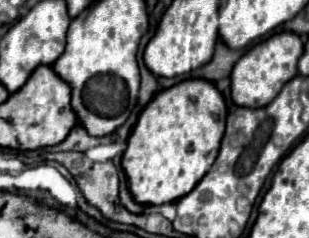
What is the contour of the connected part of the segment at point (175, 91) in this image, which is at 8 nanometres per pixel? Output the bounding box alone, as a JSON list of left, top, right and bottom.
[122,80,224,206]

